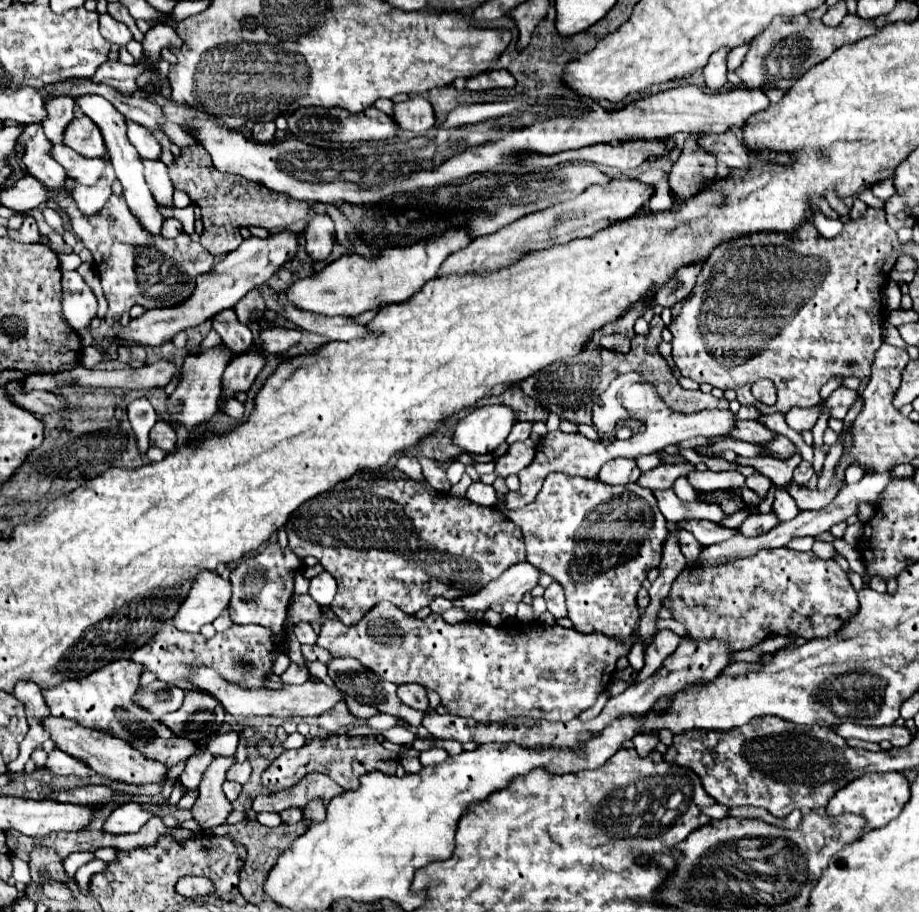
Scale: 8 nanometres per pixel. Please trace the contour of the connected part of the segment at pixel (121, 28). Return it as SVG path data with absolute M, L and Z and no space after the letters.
M107 12L99 14L99 24L101 24L101 34L105 40L109 40L111 44L117 46L125 46L133 36L129 32L129 28L125 24L119 24L117 20L113 20Z

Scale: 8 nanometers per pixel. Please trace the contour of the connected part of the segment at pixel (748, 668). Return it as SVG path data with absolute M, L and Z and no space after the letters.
M737 662L737 664L729 664L721 674L723 674L723 676L747 676L749 672L757 672L757 670L761 670L759 662L757 662L757 664Z

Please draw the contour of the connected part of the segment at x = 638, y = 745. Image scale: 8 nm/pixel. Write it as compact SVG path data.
M639 732L639 734L635 734L633 744L635 744L635 750L639 756L647 756L659 744L657 732Z

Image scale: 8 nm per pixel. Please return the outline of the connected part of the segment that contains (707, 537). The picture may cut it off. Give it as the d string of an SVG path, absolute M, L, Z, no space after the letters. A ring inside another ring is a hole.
M689 520L689 522L681 522L685 530L689 530L699 544L703 546L709 546L709 544L715 544L715 542L723 542L723 540L729 540L733 536L739 536L739 530L737 528L725 528L721 524L715 524L715 522L709 522L709 520Z

